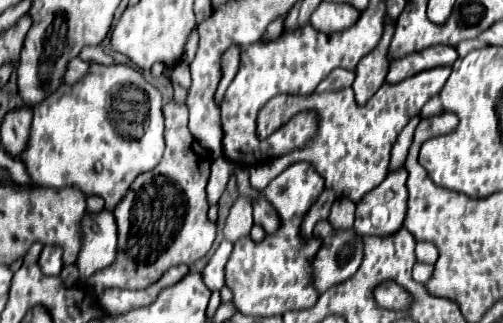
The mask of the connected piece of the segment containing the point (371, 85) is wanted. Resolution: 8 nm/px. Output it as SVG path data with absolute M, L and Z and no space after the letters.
M386 19L382 41L378 43L378 49L374 49L372 53L368 53L366 57L360 59L360 63L356 65L356 79L352 83L352 89L356 93L356 101L358 103L366 103L368 97L372 97L378 89L378 85L384 83L386 73L388 73L388 45L392 40L395 31L395 22Z

